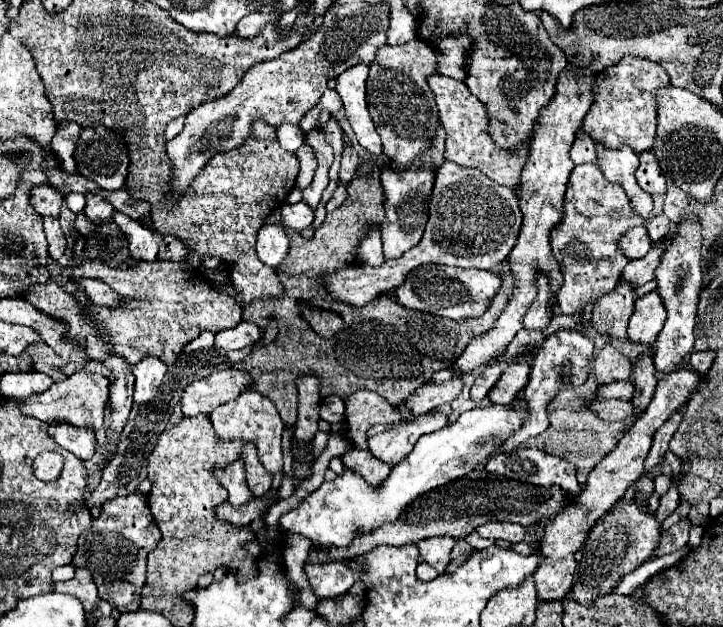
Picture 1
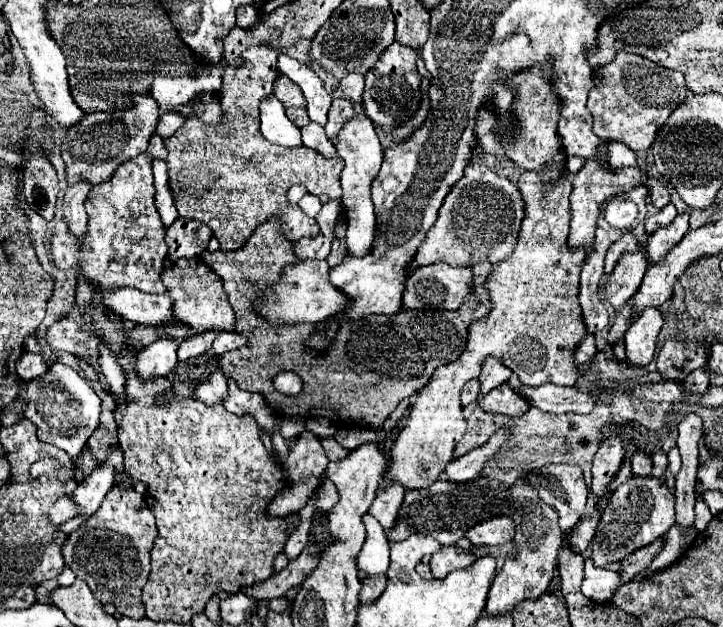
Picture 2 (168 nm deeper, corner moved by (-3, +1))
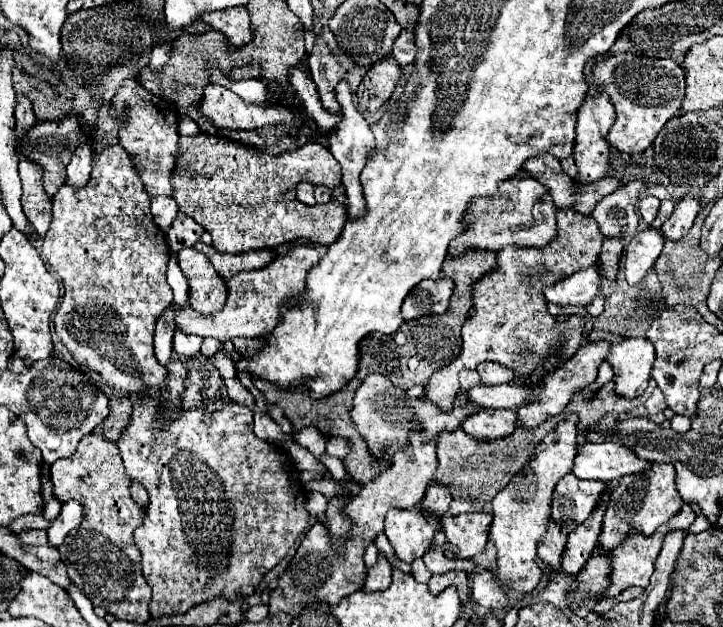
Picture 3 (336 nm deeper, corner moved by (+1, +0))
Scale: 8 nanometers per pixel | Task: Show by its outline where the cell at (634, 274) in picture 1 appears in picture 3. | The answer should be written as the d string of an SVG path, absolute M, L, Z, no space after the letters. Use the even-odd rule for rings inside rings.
M686 196L684 200L680 200L672 212L672 216L662 224L660 232L664 236L664 240L676 240L682 238L694 224L694 218L698 214L698 200L692 196Z

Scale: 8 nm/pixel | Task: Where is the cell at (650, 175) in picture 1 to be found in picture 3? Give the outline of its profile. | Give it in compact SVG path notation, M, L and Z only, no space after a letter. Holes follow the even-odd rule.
M648 196L652 202L640 202L638 204L638 212L640 212L640 216L644 218L644 222L646 224L650 224L654 218L656 218L656 212L658 212L658 206L660 206L660 202L654 198L654 196Z

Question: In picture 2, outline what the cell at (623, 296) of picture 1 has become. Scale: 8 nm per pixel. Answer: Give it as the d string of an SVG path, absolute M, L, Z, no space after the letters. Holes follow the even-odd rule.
M644 249L636 253L624 253L608 277L606 283L606 301L614 311L626 305L626 301L638 291L642 277L648 267L648 255Z

